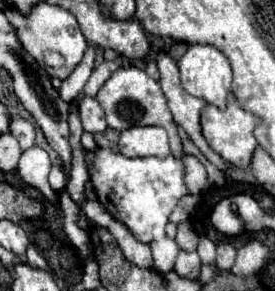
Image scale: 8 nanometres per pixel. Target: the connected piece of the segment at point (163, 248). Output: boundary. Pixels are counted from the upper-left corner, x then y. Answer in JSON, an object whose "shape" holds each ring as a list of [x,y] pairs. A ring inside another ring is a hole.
{"shape":[[[97,147],[97,149],[85,153],[85,163],[87,163],[89,175],[91,175],[91,185],[93,185],[93,191],[97,195],[97,201],[107,209],[107,213],[111,217],[121,221],[133,233],[133,237],[137,241],[147,243],[153,249],[153,269],[155,271],[159,271],[163,275],[173,271],[179,249],[177,249],[177,243],[165,235],[165,225],[167,225],[169,215],[175,209],[177,201],[185,193],[189,193],[189,189],[185,189],[185,183],[183,183],[181,161],[173,155],[169,155],[165,159],[159,159],[159,157],[135,157],[135,159],[131,159],[131,157],[125,157],[121,153],[111,151],[111,149]]]}

